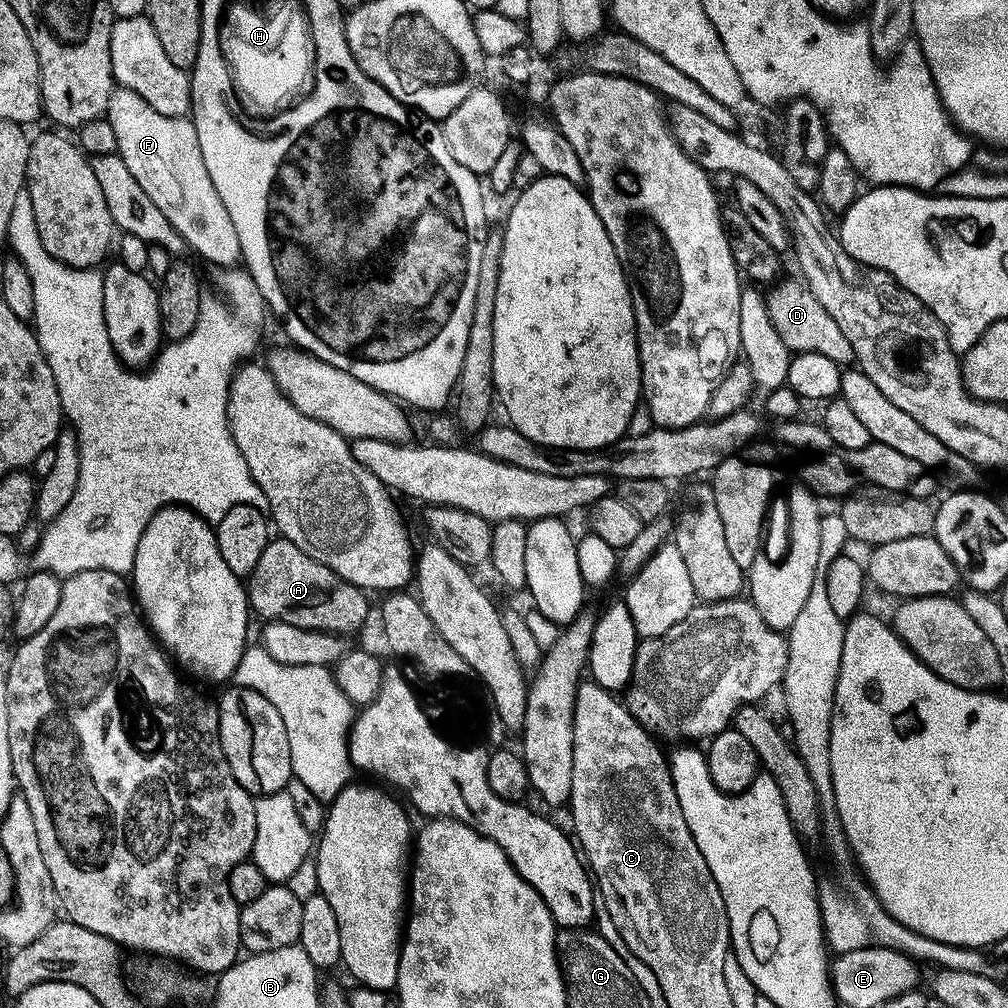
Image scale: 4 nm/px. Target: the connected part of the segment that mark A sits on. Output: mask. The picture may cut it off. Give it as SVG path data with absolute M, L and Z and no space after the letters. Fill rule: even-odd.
M283 538L269 539L262 558L258 558L258 566L246 577L246 591L249 609L264 622L289 623L344 638L347 632L358 631L368 616L365 589L346 582L330 566L322 566L322 562Z

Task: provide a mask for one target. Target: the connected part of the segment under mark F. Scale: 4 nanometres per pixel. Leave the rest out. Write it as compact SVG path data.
M113 87L112 97L108 100L106 119L114 128L117 138L116 152L130 166L130 174L138 178L138 186L150 194L154 206L170 218L170 226L182 234L185 245L192 248L204 260L215 266L236 266L241 263L238 230L234 230L234 222L230 222L230 214L226 214L226 206L222 206L222 198L218 198L218 190L214 190L214 182L210 182L210 174L206 170L206 162L202 162L202 146L198 146L198 130L194 130L191 119L183 116L167 116L158 114L154 106L129 88Z

